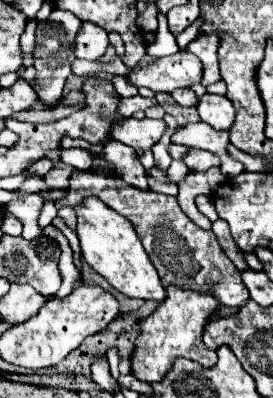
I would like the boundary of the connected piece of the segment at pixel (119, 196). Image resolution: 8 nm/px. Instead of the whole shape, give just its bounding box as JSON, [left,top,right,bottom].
[56,170,250,308]

